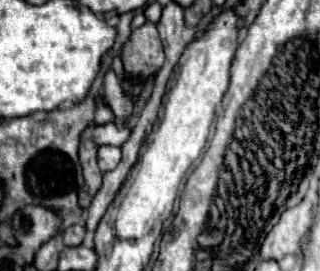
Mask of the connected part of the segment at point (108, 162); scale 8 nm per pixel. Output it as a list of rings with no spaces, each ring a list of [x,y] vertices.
[[[101,146],[101,148],[97,148],[97,160],[99,160],[101,172],[109,172],[121,162],[121,148],[117,148],[117,146]]]

